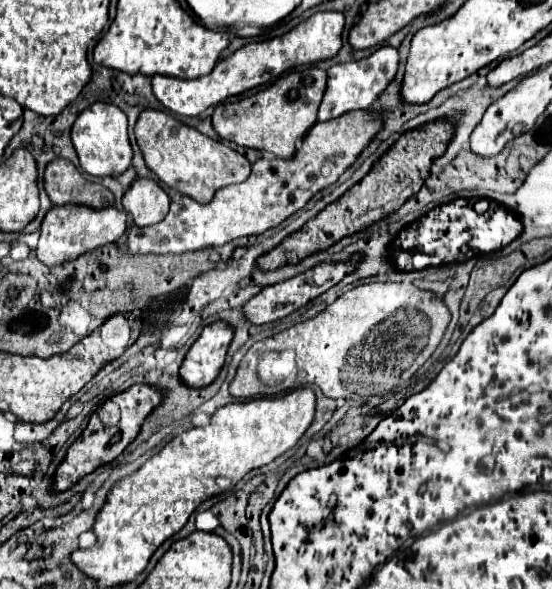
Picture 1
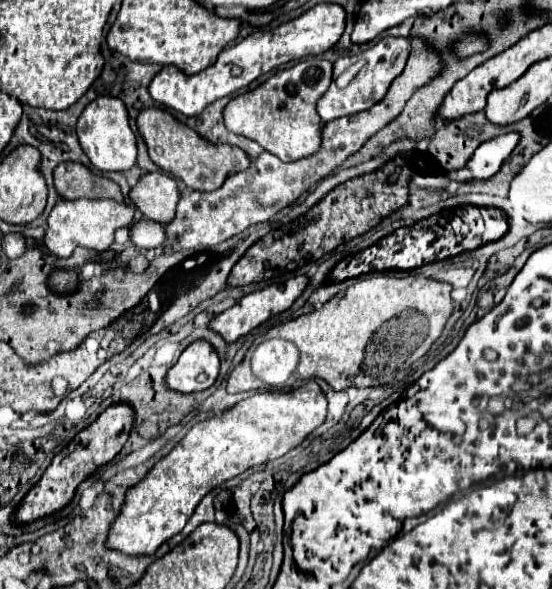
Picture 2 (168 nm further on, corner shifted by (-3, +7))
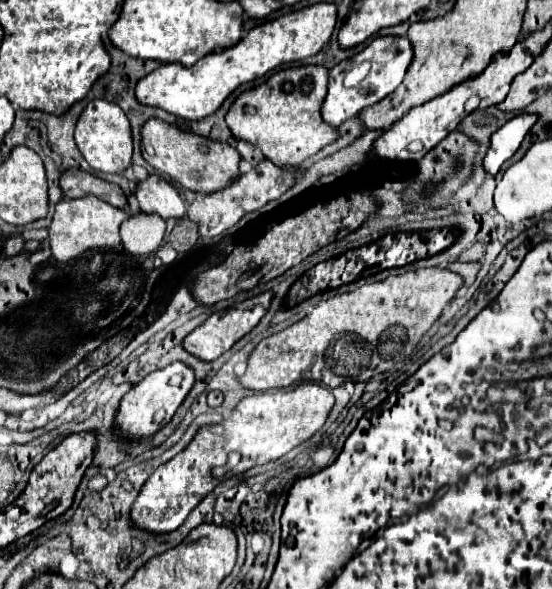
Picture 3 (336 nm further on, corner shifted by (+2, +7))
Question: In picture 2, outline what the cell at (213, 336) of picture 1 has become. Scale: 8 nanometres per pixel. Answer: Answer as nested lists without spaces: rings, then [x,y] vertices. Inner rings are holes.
[[[195,340],[167,372],[167,386],[179,392],[199,392],[215,384],[219,376],[219,354],[207,340]]]

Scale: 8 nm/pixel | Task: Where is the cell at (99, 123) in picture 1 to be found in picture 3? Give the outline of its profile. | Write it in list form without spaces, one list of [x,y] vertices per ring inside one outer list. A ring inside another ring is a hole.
[[[92,100],[78,118],[74,138],[86,162],[98,172],[122,174],[132,162],[130,122],[118,104],[112,104],[106,100]]]

